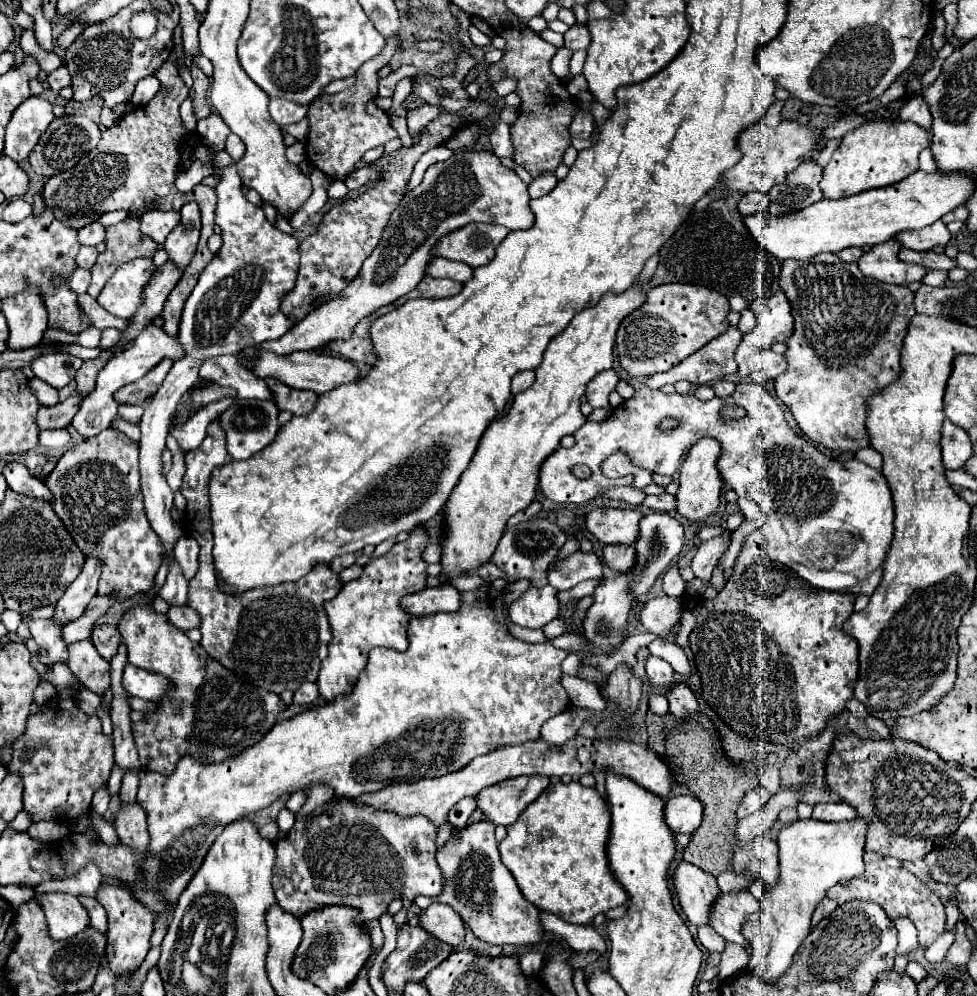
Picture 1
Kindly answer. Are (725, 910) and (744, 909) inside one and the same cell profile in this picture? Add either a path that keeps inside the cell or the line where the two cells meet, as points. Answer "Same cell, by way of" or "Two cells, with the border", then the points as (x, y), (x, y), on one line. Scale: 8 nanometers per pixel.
Same cell, by way of (739, 914)

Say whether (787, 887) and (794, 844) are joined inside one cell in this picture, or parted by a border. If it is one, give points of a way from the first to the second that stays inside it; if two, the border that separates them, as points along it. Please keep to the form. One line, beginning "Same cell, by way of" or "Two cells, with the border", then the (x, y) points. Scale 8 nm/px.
Same cell, by way of (788, 866)

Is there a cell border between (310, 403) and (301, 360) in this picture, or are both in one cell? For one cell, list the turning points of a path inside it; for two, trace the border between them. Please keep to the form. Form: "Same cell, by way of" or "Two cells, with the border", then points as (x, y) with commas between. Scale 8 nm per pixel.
Two cells, with the border (265, 378), (274, 377), (274, 379), (288, 385), (289, 388), (313, 391), (319, 396)

